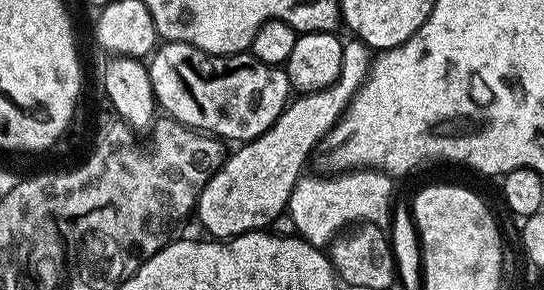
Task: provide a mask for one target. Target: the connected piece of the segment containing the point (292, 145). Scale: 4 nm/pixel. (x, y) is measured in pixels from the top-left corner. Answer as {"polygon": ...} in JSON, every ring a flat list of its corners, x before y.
{"polygon":[[355,38,349,39,342,50,342,70,333,84,317,92,297,95,284,109,284,113,276,119,274,126,270,126,270,130,263,132,257,140,241,143,237,147,240,149,233,156,231,153,225,159,224,165,212,175,210,182,206,182,200,200,194,209,195,215,197,217,200,215,200,224,208,231,205,233,209,237,220,242,227,242,233,236,267,229,272,226,268,224,274,223,280,215,282,217,285,215,290,194,305,171,304,163,307,162,308,155,319,144,321,147,322,141,348,109,348,103,356,97,357,90,364,85,364,81,368,78,373,59,373,53,368,45]]}

